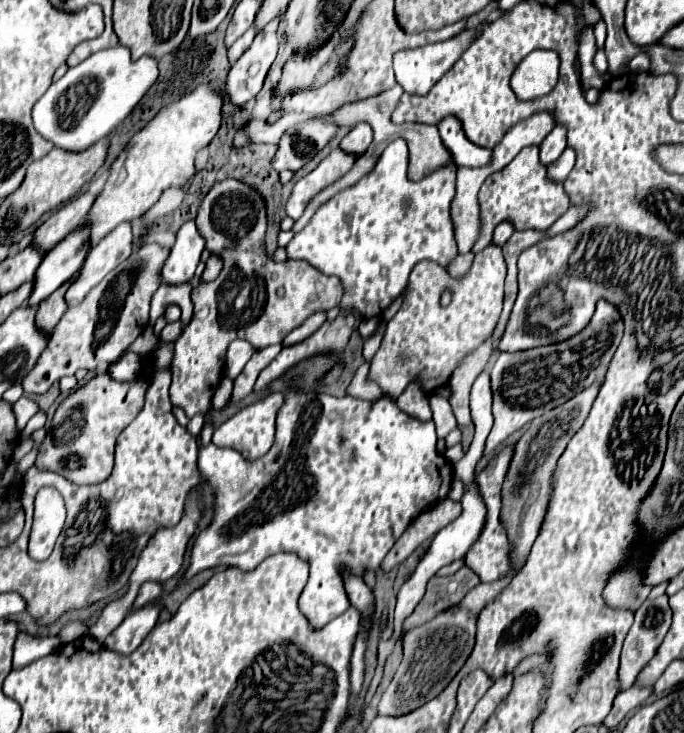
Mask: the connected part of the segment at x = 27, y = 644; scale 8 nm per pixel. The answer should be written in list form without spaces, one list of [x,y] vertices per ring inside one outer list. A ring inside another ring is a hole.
[[[18,634],[16,638],[18,640],[14,642],[14,668],[22,668],[42,656],[48,656],[60,646],[58,638],[50,638],[50,642],[36,642],[28,634]]]

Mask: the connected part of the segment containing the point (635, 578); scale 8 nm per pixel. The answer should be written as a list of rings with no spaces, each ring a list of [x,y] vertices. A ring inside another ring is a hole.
[[[634,562],[630,568],[620,570],[618,574],[614,574],[610,578],[610,582],[604,588],[604,600],[614,606],[614,608],[628,608],[632,612],[636,612],[636,608],[648,599],[655,599],[666,592],[667,582],[653,587],[650,592],[648,586],[642,586],[642,574],[640,574],[640,566],[642,562]]]

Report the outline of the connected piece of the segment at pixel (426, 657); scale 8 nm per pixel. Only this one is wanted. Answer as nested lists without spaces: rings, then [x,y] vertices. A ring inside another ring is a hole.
[[[498,580],[496,584],[482,584],[472,588],[466,594],[466,604],[472,604],[474,610],[464,610],[462,602],[460,602],[460,610],[446,610],[442,614],[438,614],[434,620],[412,628],[408,632],[404,632],[402,636],[402,648],[404,648],[404,658],[402,664],[398,668],[398,672],[394,674],[390,688],[386,688],[386,692],[380,698],[378,704],[378,716],[402,716],[412,712],[414,708],[418,708],[422,702],[438,696],[448,682],[456,676],[456,672],[464,666],[466,658],[472,652],[472,644],[474,644],[474,636],[476,636],[476,616],[478,610],[496,598],[496,594],[508,584],[508,580]]]

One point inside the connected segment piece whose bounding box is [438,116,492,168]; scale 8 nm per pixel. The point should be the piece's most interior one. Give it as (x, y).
(464, 153)

